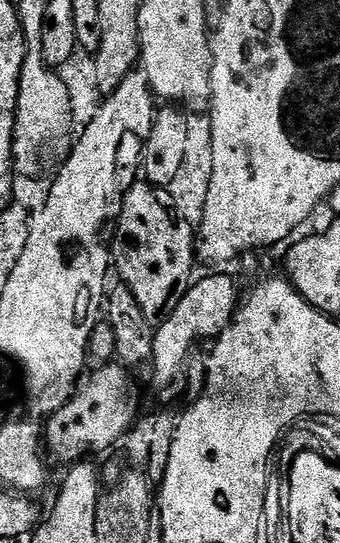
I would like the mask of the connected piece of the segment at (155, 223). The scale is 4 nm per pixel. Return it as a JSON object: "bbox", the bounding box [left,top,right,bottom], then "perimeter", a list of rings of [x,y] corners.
{"bbox":[110,182,198,326],"perimeter":[[[137,182],[125,192],[122,210],[115,224],[114,243],[110,248],[115,271],[116,268],[120,271],[120,276],[124,279],[121,280],[123,287],[132,291],[142,314],[153,325],[159,326],[174,314],[178,302],[182,302],[194,283],[192,267],[198,264],[198,240],[194,235],[194,225],[180,213],[167,187],[156,187],[147,182]]]}

